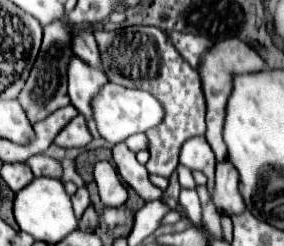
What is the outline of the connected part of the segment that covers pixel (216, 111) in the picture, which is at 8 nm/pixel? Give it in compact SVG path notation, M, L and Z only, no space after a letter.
M228 38L228 40L222 40L222 42L214 44L214 48L210 48L210 52L206 52L206 56L202 58L200 76L202 76L202 90L204 90L204 96L206 96L206 108L208 108L208 112L206 112L206 126L208 126L206 140L216 154L216 162L222 162L222 160L228 158L228 148L226 148L224 138L222 138L222 128L224 128L226 104L228 104L228 96L232 92L234 76L262 72L264 68L266 68L266 62L262 60L262 56L238 38Z

